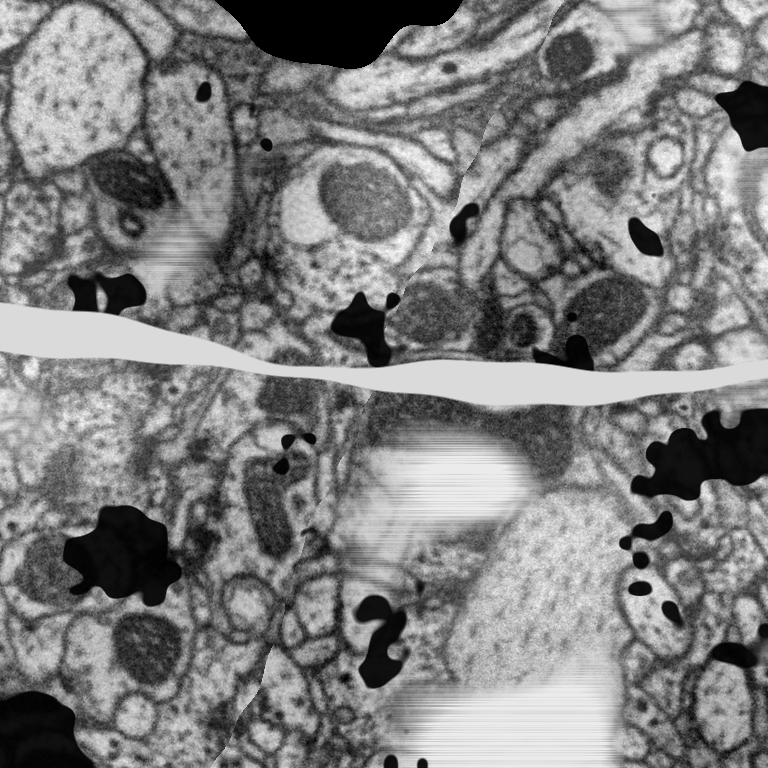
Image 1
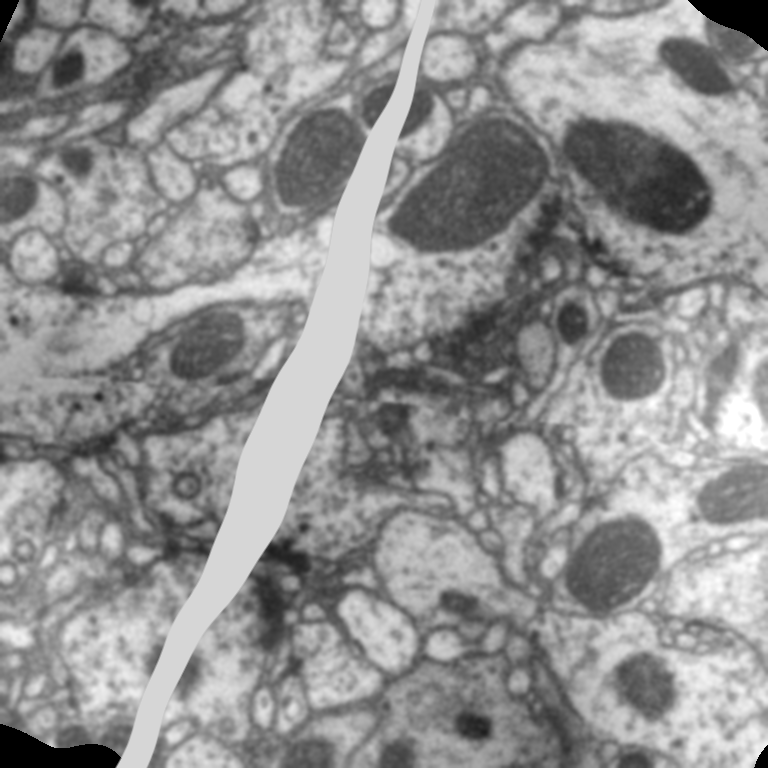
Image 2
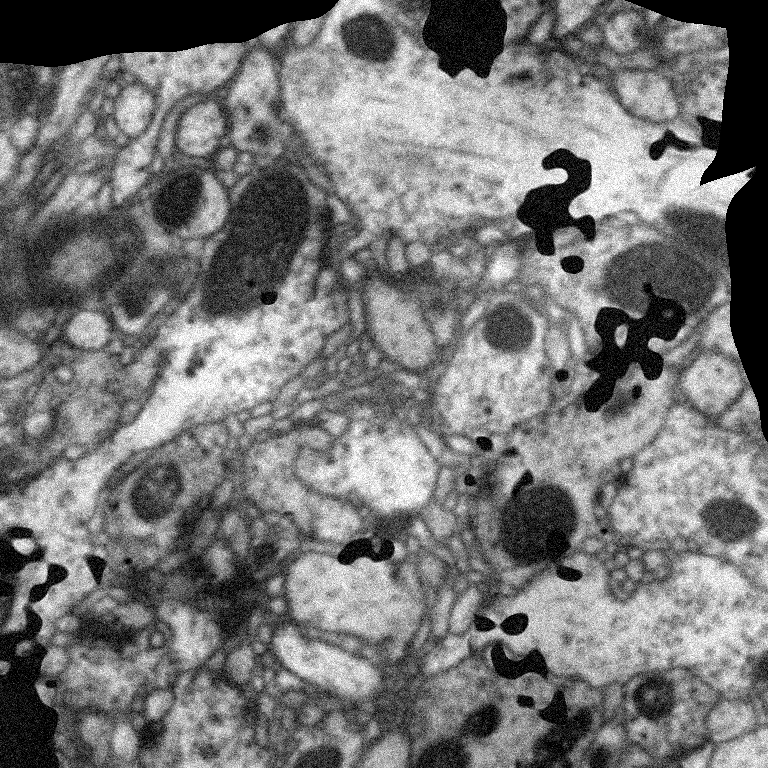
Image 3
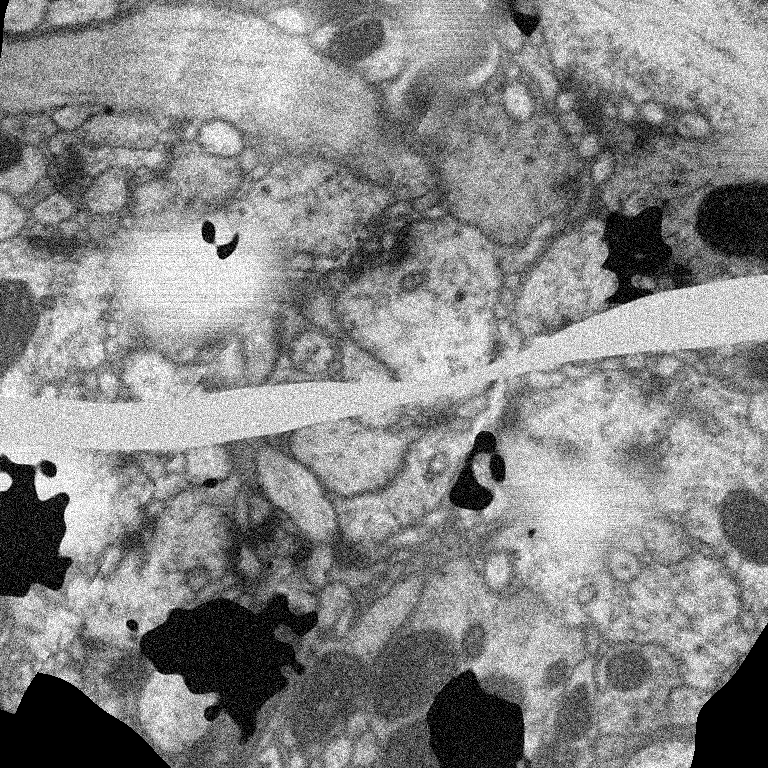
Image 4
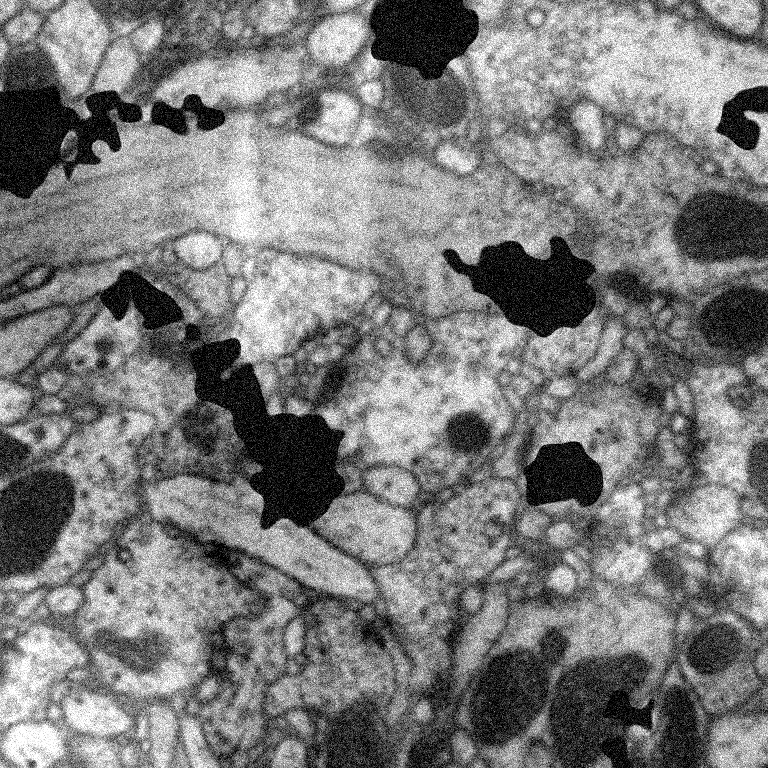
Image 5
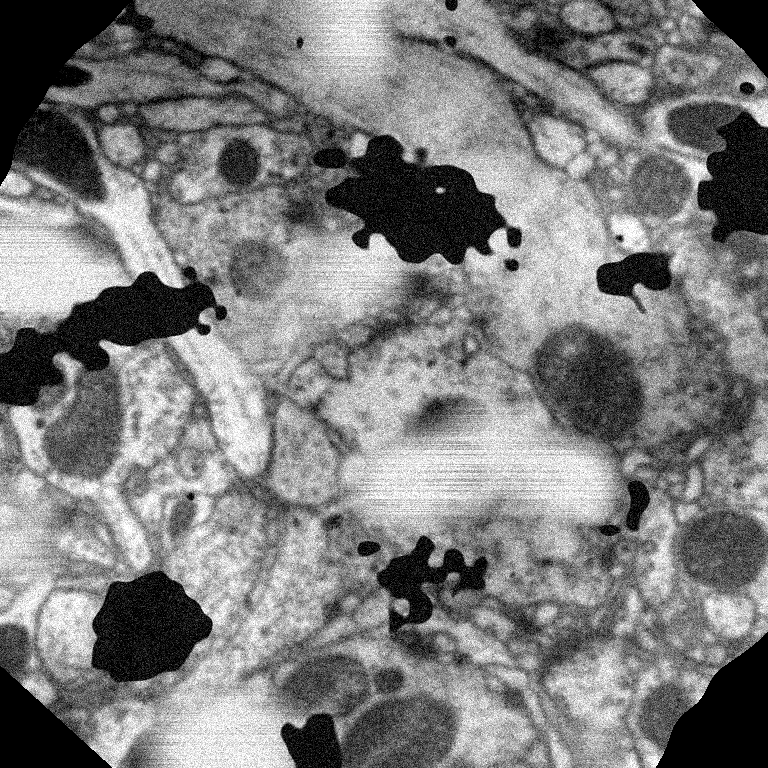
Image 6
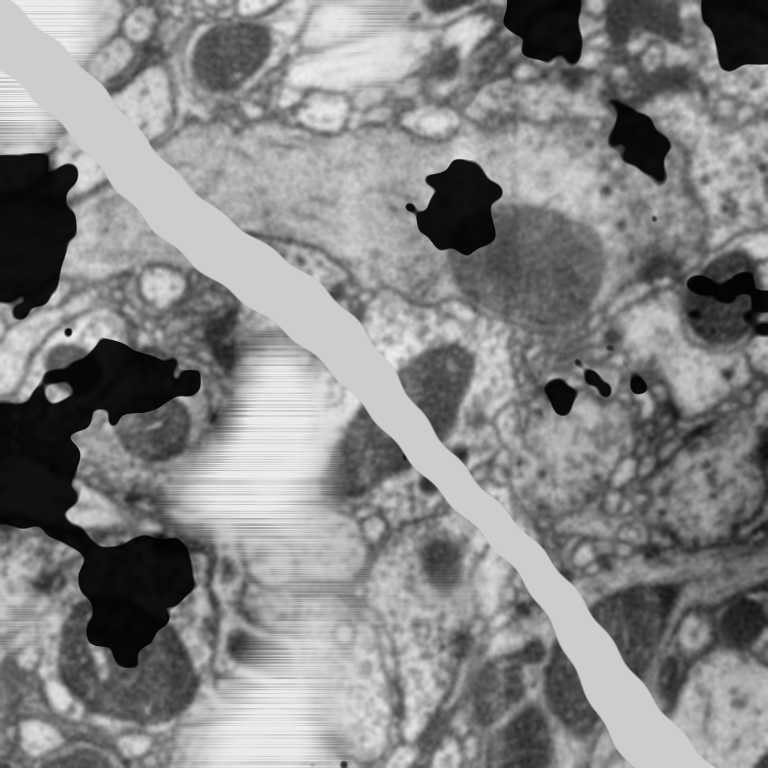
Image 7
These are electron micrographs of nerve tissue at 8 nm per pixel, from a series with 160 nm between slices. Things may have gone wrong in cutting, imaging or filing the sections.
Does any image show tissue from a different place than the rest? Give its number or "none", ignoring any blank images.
1

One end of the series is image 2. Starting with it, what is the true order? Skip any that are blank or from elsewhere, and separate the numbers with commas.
2, 3, 4, 5, 6, 7

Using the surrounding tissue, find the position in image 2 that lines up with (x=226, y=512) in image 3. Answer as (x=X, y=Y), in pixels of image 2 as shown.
(x=345, y=426)

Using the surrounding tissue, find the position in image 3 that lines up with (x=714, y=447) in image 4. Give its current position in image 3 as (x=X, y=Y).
(x=665, y=453)

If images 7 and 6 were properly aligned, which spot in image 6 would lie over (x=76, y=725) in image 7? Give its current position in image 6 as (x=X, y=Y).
(x=10, y=428)

